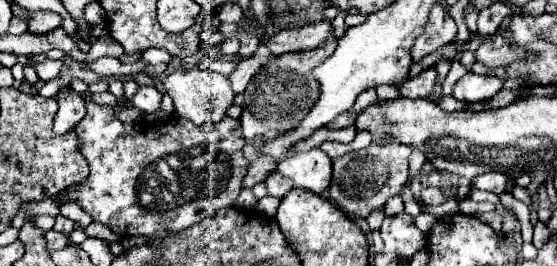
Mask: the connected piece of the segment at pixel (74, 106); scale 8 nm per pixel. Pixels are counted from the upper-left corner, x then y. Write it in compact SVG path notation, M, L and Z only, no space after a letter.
M58 92L58 112L54 118L54 134L66 134L72 130L86 114L84 98L76 92Z

